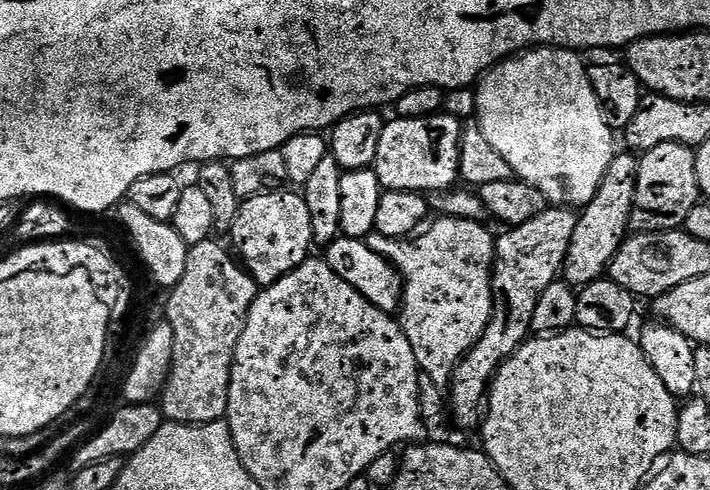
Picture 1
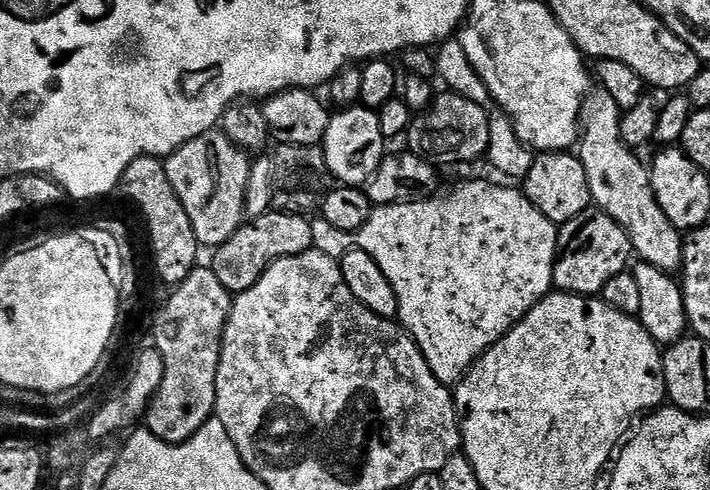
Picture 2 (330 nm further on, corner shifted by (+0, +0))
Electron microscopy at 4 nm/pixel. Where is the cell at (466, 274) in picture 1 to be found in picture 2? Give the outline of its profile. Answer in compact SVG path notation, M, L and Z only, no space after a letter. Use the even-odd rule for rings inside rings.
M464 180L449 192L441 191L428 200L381 204L373 207L366 226L359 228L354 236L351 232L334 230L334 226L322 218L312 220L315 251L328 252L328 240L343 246L351 245L354 240L355 247L366 250L366 254L378 262L378 270L382 270L390 286L394 286L400 327L416 343L434 378L449 386L459 384L473 364L554 288L552 279L558 255L558 226L550 222L550 218L546 218L546 214L542 214L542 210L538 210L538 206L534 206L519 187L504 184Z

